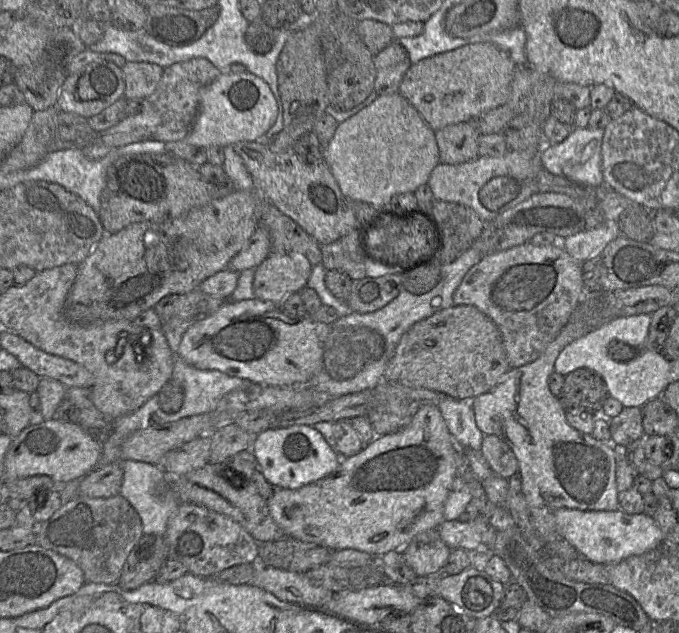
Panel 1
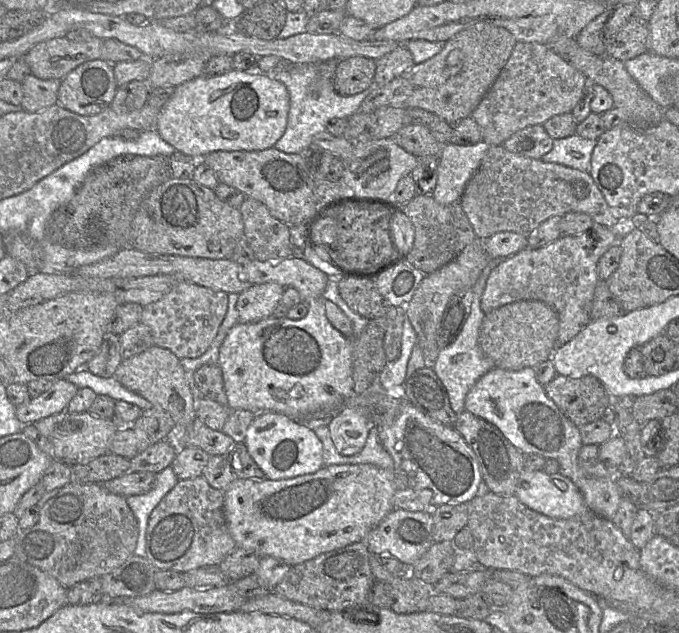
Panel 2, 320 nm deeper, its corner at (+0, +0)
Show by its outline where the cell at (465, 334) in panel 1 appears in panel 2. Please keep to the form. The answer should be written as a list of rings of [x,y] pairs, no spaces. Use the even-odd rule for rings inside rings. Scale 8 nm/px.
[[[516,301],[485,314],[478,336],[478,344],[494,367],[518,371],[535,368],[550,359],[557,348],[559,319],[554,309],[541,301]]]

